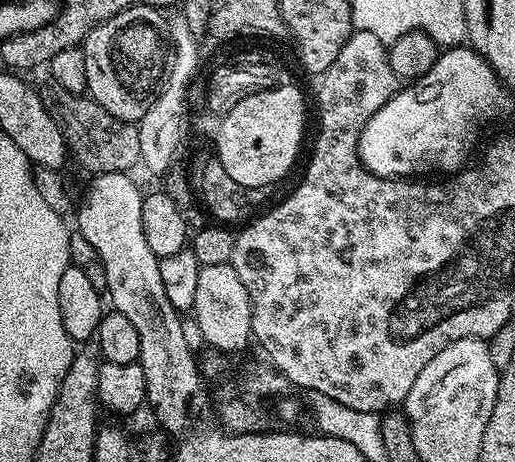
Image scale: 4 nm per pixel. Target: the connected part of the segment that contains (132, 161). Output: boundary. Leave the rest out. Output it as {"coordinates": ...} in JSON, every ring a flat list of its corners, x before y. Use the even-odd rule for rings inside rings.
{"coordinates":[[46,81,43,87,37,88,37,92,40,101,44,101,44,109,52,113,52,121,60,125,73,162,75,159,94,175,130,173,134,166,137,168,141,164,140,133,135,124,112,117,112,113,108,113,108,109,101,107,89,94,68,93,64,85,53,81]]}

